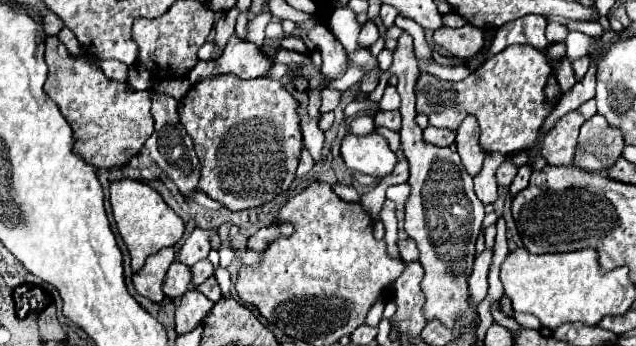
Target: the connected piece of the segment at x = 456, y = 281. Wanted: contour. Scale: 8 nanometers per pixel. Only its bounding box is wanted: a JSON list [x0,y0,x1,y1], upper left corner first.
[368,34,485,330]

